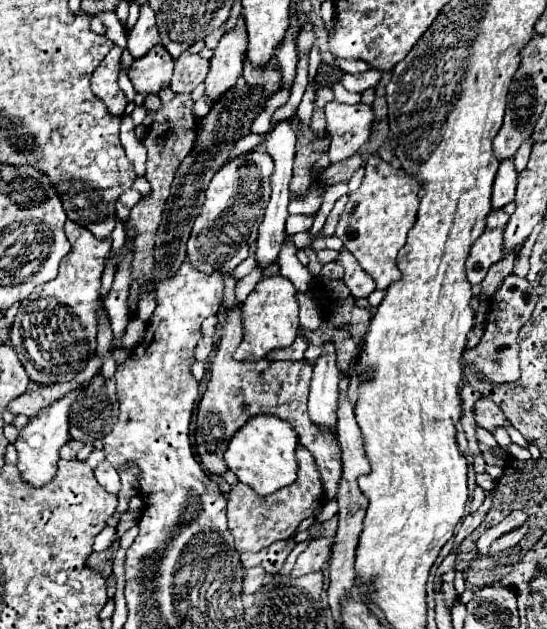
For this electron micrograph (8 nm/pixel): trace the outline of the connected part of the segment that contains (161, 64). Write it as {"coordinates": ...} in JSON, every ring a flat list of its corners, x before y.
{"coordinates":[[158,44,146,58,134,60,130,68,130,80,138,94,158,94,160,90,170,86,174,70,174,60,170,54,166,54,166,48]]}

